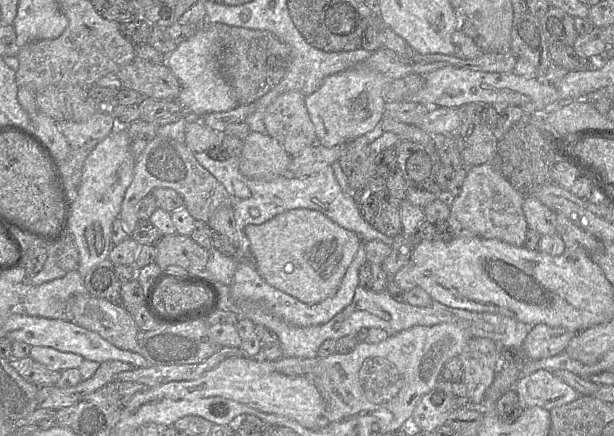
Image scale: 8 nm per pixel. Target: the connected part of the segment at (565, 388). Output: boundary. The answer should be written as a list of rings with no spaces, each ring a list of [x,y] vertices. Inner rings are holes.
[[[540,369],[519,378],[515,390],[524,408],[539,406],[550,411],[582,396],[553,373],[554,371]]]

